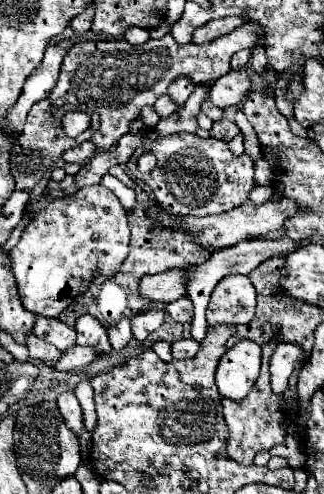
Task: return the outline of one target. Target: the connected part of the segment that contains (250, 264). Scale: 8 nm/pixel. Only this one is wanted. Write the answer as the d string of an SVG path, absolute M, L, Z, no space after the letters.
M283 237L283 239L257 239L257 241L241 241L239 245L233 245L233 247L225 247L225 249L219 249L215 251L205 263L201 265L195 265L191 267L189 271L189 281L187 281L187 289L189 289L189 297L193 301L193 307L195 307L195 317L191 321L191 335L195 341L203 341L205 333L207 333L207 321L205 321L205 309L207 309L207 303L209 303L209 295L211 291L215 289L215 285L231 275L231 273L251 273L261 261L265 261L267 257L271 255L287 255L291 253L293 249L297 249L295 241L289 241L289 237Z

